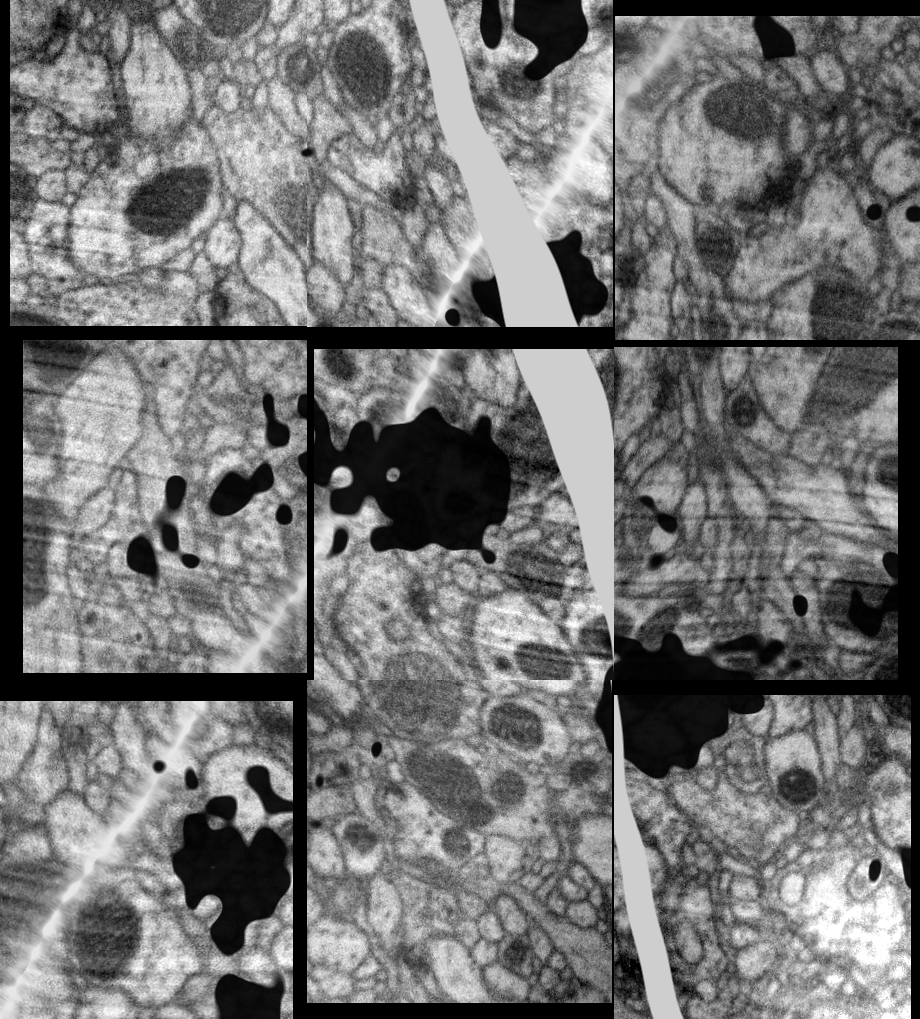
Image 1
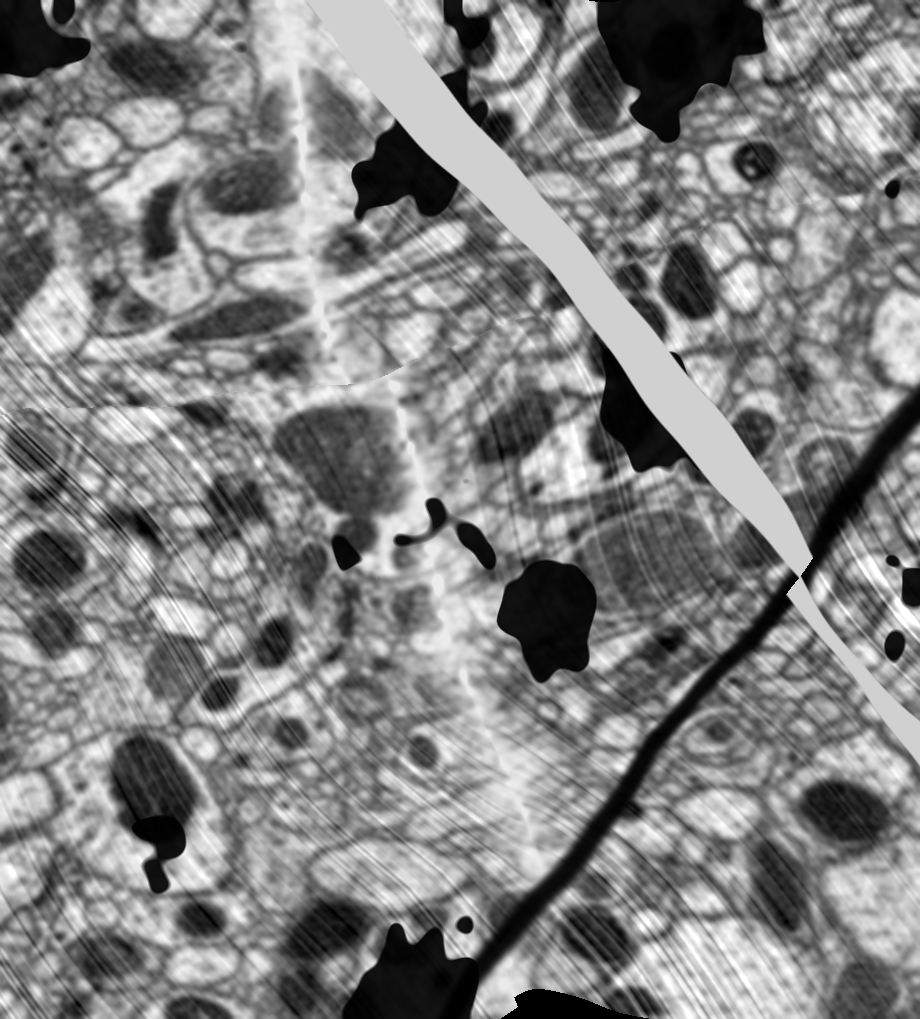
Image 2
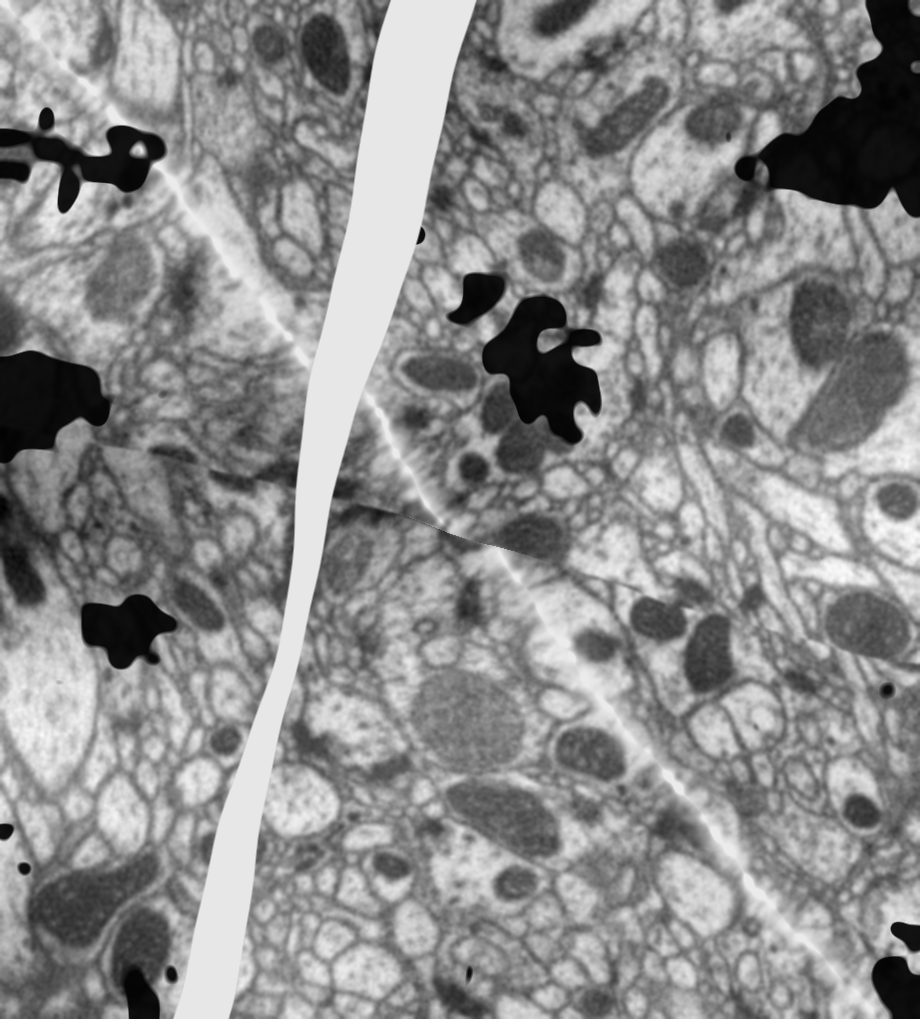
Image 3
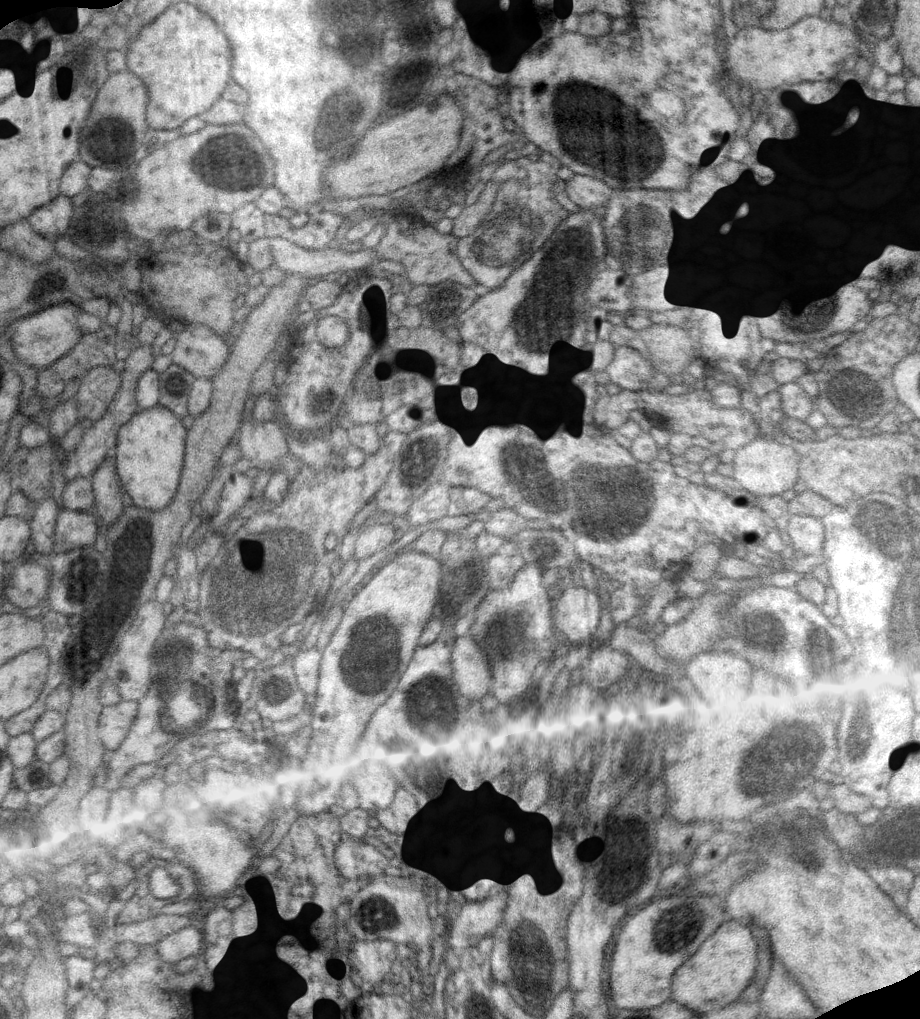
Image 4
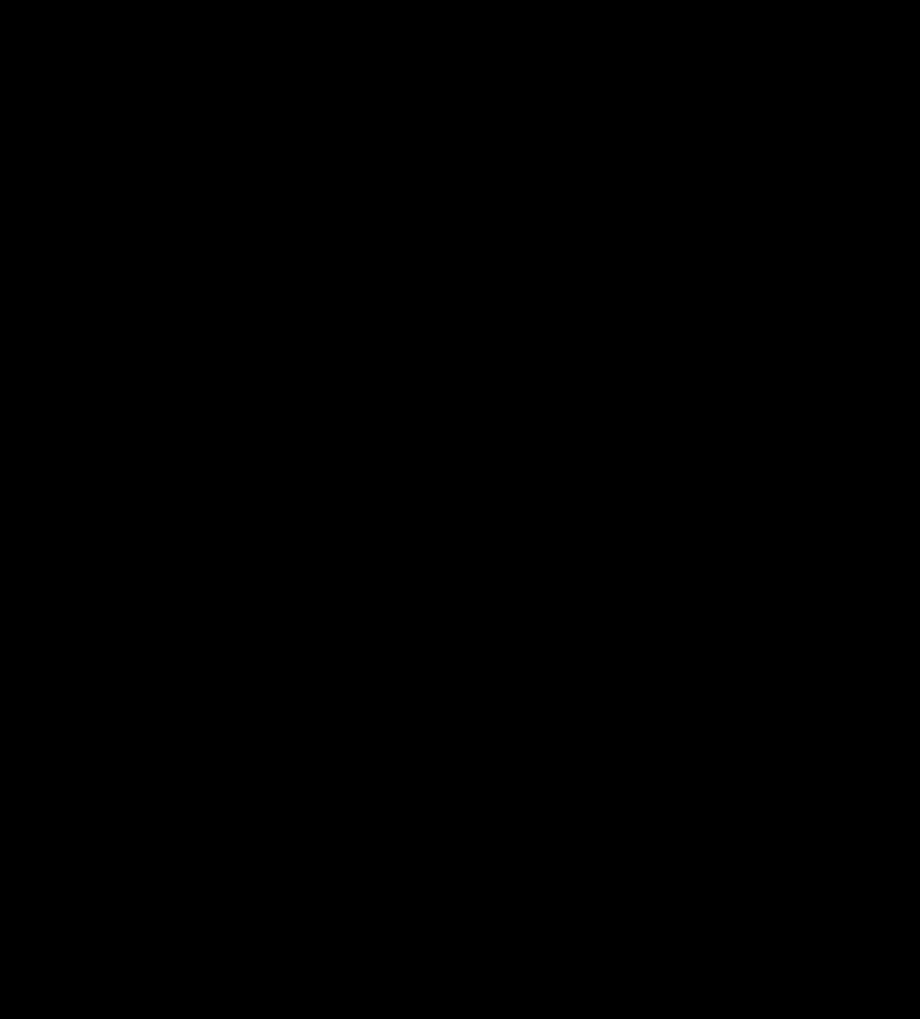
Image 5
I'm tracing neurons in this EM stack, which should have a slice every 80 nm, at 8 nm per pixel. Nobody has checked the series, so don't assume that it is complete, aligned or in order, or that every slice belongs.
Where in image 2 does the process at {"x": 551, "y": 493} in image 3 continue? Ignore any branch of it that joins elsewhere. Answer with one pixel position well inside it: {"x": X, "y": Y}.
{"x": 500, "y": 343}

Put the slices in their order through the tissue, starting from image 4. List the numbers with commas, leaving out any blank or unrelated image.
4, 2, 1, 3

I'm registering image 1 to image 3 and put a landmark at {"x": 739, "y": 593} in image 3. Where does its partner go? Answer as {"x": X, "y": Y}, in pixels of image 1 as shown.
{"x": 734, "y": 588}

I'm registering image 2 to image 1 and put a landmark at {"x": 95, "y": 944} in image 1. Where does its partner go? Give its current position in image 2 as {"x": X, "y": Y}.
{"x": 848, "y": 824}

